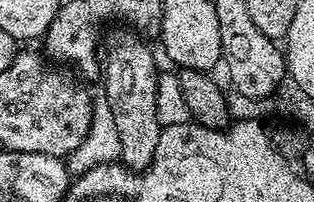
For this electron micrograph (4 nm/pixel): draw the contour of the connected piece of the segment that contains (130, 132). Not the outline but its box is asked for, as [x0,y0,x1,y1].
[104,30,163,169]

